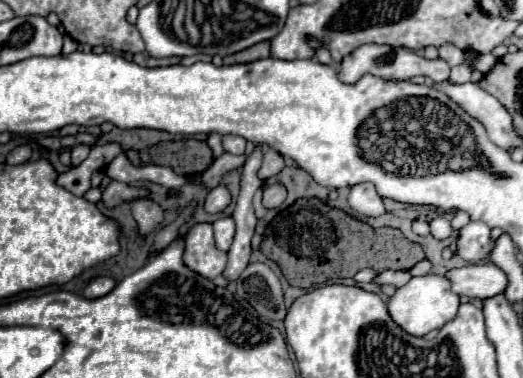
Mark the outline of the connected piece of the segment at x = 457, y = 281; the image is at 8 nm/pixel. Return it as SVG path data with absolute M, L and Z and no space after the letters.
M476 263L450 269L444 277L450 281L456 295L466 295L470 299L486 299L506 289L504 271L494 263Z

